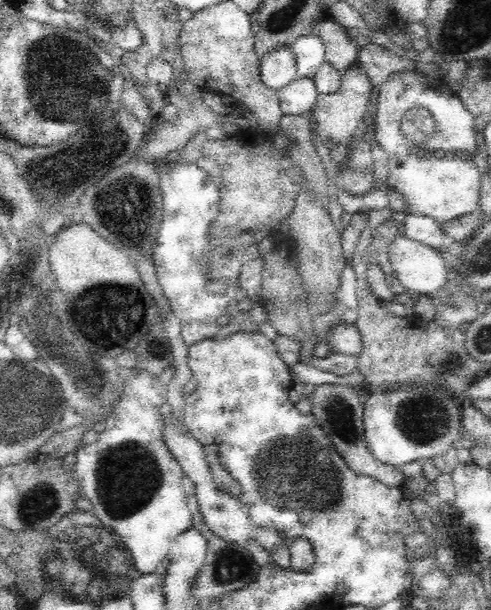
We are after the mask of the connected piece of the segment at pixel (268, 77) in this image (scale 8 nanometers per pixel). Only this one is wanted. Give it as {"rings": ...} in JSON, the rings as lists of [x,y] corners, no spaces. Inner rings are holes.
{"rings":[[[276,47],[261,57],[260,75],[264,85],[276,91],[298,79],[296,58],[291,48]]]}

